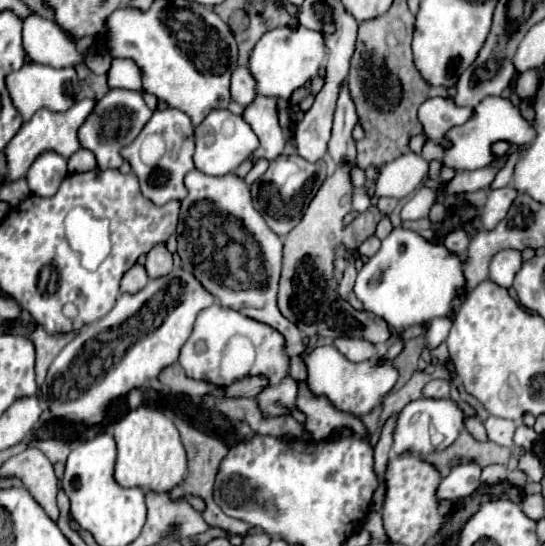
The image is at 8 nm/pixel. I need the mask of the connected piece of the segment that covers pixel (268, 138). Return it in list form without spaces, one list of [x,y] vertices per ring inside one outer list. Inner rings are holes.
[[[256,95],[256,99],[246,105],[242,111],[244,121],[254,129],[254,133],[260,139],[260,147],[252,153],[252,157],[260,159],[276,159],[284,151],[284,131],[278,123],[278,111],[276,111],[276,97],[262,97]]]

